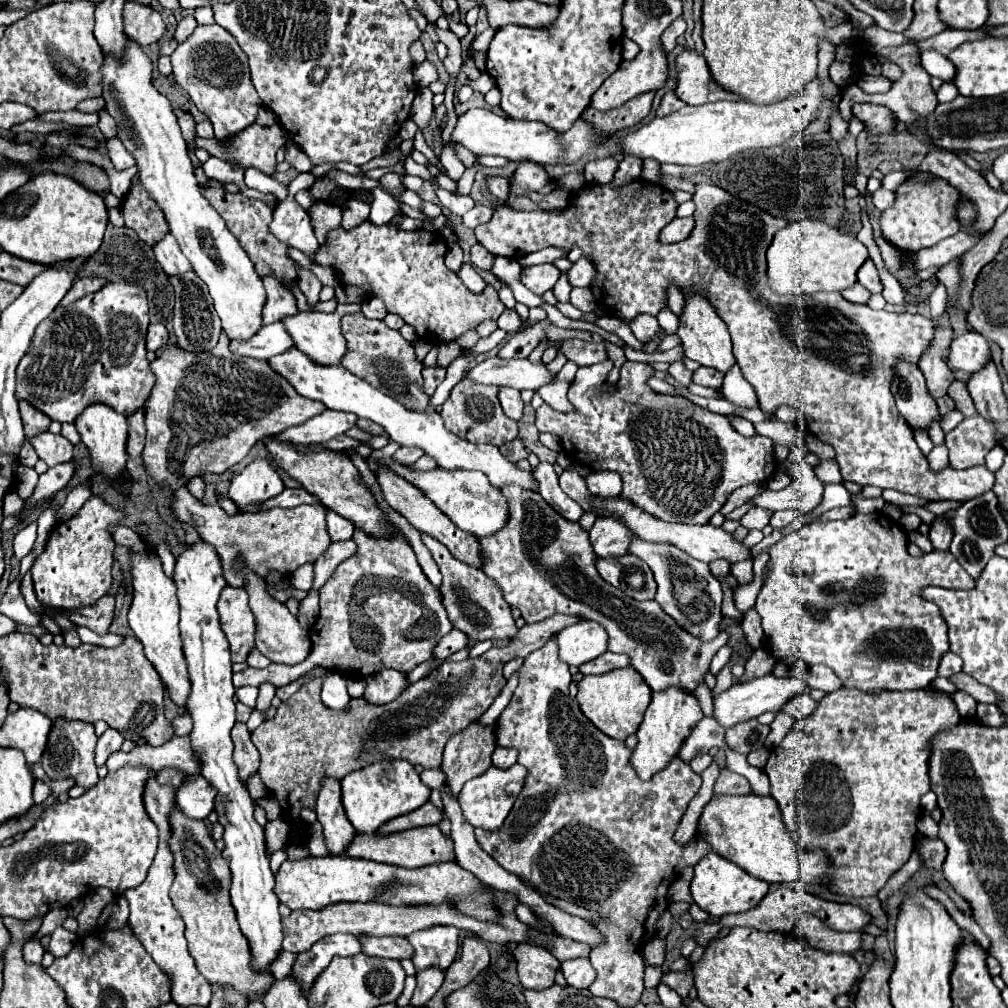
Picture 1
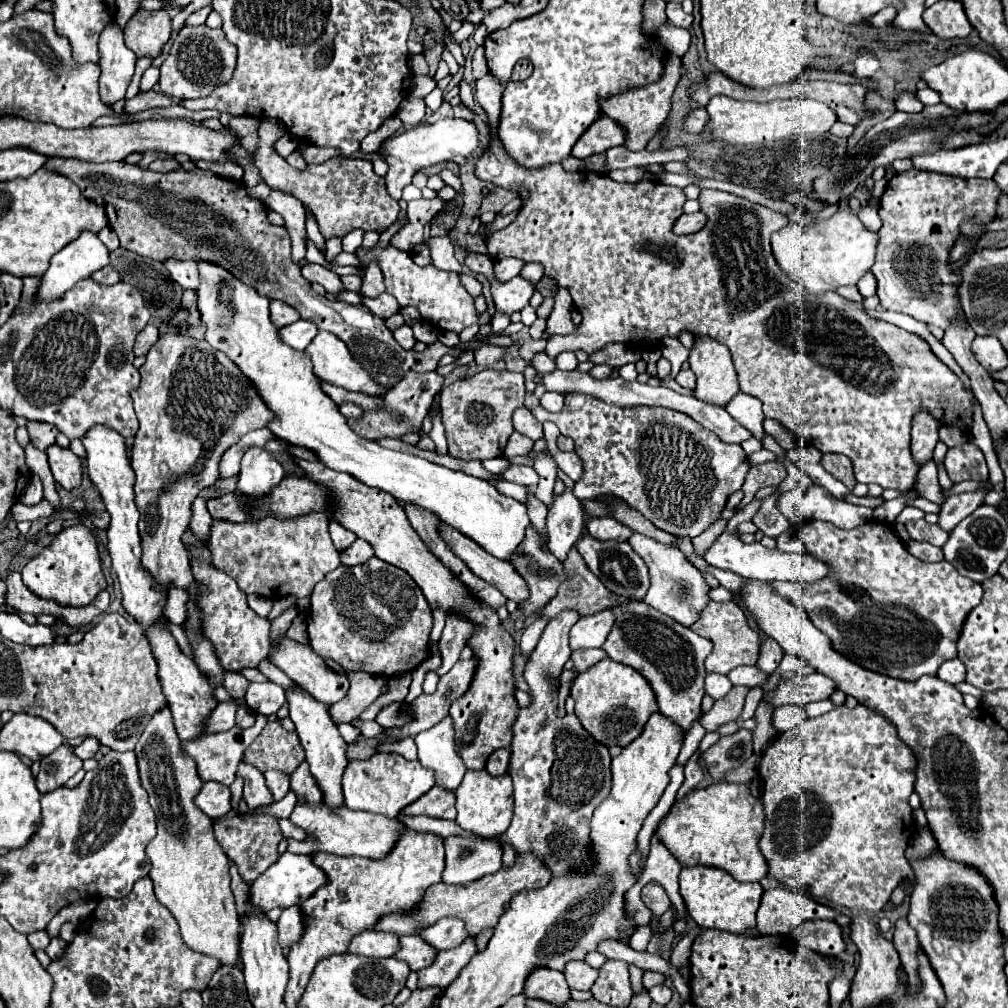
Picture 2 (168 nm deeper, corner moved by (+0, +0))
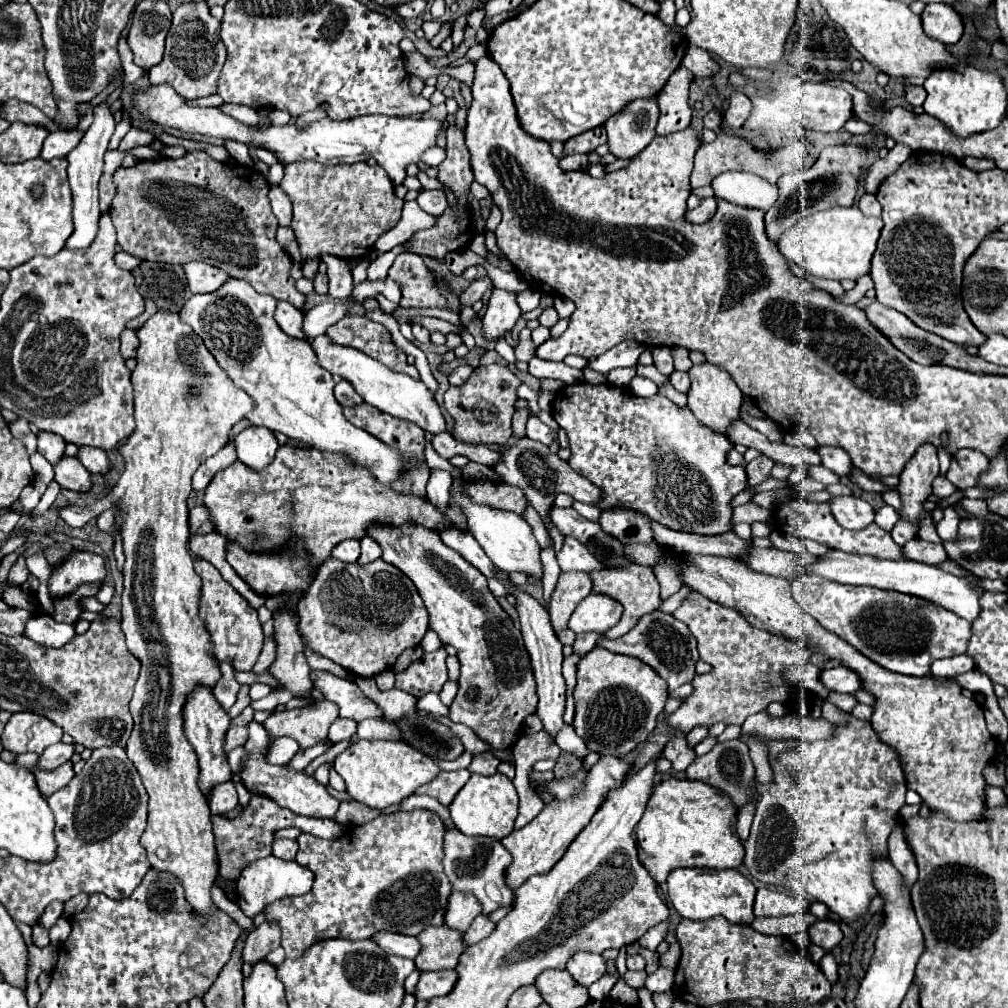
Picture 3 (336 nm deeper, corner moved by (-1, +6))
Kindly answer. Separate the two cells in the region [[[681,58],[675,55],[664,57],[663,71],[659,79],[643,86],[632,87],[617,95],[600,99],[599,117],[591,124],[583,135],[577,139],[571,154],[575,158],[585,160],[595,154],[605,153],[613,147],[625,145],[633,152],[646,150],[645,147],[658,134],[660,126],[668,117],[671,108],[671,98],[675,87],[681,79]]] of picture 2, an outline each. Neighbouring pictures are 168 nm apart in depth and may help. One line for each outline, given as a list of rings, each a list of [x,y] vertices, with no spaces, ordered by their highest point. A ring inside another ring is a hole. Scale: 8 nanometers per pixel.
[[[668,55],[668,57],[664,57],[663,71],[657,81],[643,86],[628,88],[617,95],[600,99],[600,110],[615,120],[615,122],[618,122],[627,131],[624,145],[629,150],[633,152],[646,150],[647,143],[658,134],[660,126],[663,125],[664,120],[668,117],[672,95],[679,79],[682,77],[681,64],[681,58],[675,55]]]
[[[602,111],[595,122],[577,139],[571,154],[575,158],[585,160],[613,147],[624,145],[626,137],[627,131]]]

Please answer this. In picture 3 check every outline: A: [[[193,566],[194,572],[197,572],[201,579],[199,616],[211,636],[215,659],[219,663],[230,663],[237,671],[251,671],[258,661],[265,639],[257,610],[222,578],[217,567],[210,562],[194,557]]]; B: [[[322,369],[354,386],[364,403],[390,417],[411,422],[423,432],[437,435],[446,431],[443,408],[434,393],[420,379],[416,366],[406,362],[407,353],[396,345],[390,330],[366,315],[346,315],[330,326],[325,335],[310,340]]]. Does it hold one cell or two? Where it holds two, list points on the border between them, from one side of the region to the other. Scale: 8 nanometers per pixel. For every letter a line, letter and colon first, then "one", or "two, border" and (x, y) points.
A: one
B: two, border (325, 334), (334, 343), (359, 349), (389, 369), (403, 372), (415, 379), (419, 379)

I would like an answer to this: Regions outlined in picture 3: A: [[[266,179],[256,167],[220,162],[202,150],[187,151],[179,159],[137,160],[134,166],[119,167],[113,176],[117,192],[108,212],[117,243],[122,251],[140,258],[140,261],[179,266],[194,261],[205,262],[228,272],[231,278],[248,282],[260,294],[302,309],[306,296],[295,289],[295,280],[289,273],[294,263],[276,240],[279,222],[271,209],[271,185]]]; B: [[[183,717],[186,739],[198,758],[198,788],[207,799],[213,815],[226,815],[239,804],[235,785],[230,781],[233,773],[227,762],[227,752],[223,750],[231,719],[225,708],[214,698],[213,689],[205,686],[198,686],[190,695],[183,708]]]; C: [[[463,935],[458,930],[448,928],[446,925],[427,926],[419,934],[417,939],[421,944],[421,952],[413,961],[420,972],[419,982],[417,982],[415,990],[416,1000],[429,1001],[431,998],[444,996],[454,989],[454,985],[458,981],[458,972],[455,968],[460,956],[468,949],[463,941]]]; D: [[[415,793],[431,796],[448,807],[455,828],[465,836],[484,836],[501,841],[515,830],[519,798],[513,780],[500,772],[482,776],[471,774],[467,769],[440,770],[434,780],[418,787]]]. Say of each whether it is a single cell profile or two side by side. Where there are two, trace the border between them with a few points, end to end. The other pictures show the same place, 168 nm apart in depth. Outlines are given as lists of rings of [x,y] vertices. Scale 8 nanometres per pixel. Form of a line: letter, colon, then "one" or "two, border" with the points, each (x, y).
A: one
B: two, border (229, 781), (218, 783), (209, 792), (207, 798)
C: two, border (454, 969), (443, 968), (420, 972)
D: two, border (471, 774), (459, 790), (448, 806)

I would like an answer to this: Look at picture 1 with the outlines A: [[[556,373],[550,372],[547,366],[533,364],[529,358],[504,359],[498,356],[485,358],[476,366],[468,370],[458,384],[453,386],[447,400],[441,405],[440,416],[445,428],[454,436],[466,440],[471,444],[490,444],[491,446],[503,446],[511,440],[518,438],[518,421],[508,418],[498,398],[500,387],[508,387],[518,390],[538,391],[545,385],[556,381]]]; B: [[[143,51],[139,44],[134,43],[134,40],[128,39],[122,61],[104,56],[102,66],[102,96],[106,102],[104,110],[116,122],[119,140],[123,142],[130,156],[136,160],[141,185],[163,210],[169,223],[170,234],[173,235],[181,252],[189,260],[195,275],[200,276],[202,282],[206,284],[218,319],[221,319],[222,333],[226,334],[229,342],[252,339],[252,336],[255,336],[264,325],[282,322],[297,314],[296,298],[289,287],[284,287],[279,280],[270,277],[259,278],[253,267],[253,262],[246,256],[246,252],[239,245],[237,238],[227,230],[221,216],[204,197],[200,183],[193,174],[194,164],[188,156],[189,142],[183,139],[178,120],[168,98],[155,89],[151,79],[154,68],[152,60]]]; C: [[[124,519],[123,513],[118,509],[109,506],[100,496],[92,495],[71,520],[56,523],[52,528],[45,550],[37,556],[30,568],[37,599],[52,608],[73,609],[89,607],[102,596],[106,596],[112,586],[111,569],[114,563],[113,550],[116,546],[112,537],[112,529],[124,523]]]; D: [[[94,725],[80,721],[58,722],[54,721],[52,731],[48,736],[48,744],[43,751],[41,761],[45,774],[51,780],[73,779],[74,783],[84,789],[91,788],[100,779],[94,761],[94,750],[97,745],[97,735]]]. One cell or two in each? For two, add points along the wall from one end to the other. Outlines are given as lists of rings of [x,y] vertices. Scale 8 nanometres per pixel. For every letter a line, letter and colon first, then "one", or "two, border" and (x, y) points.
A: two, border (465, 377), (482, 383), (499, 387)
B: two, border (262, 279), (266, 296), (261, 312), (261, 320), (264, 324)
C: one
D: one

